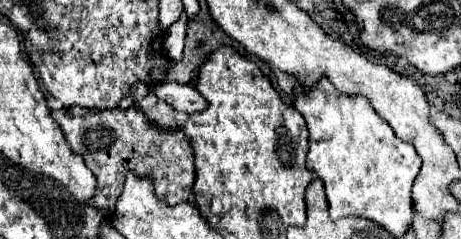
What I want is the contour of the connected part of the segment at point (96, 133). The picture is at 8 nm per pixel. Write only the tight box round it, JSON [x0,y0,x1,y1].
[53,107,195,213]

